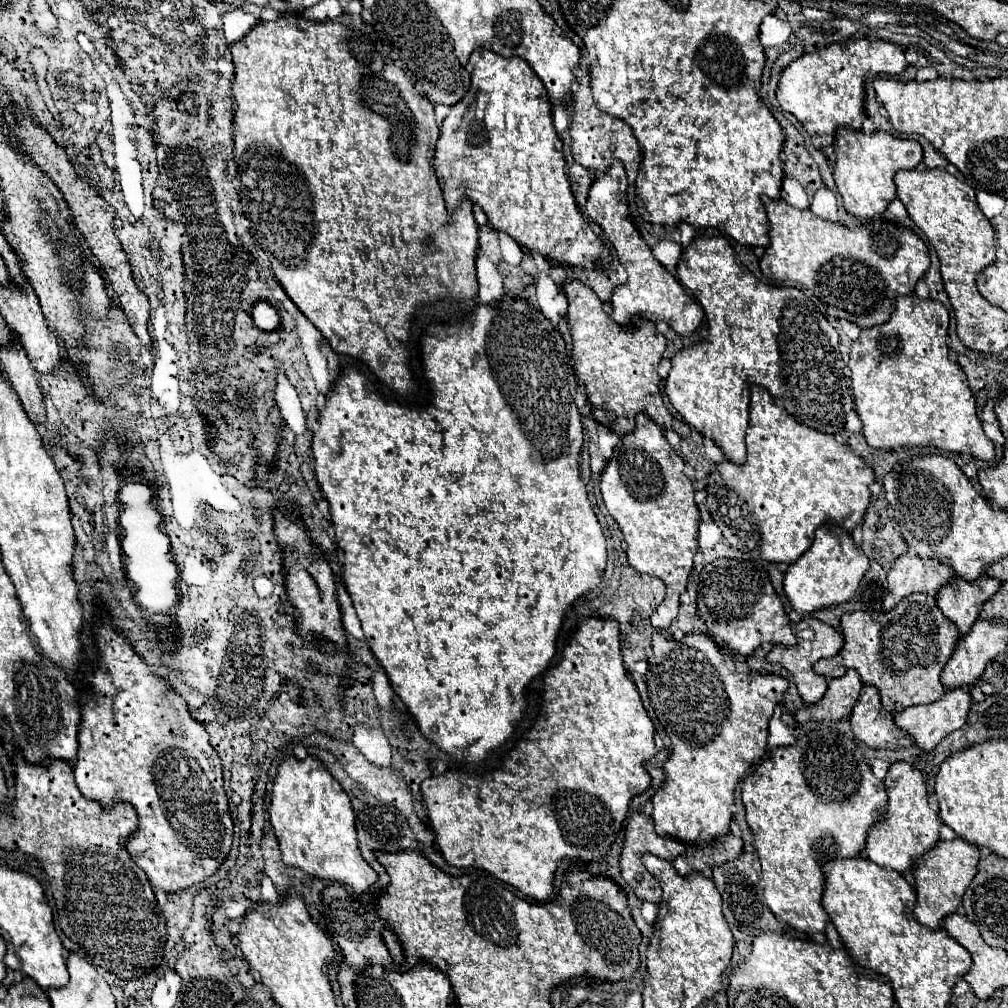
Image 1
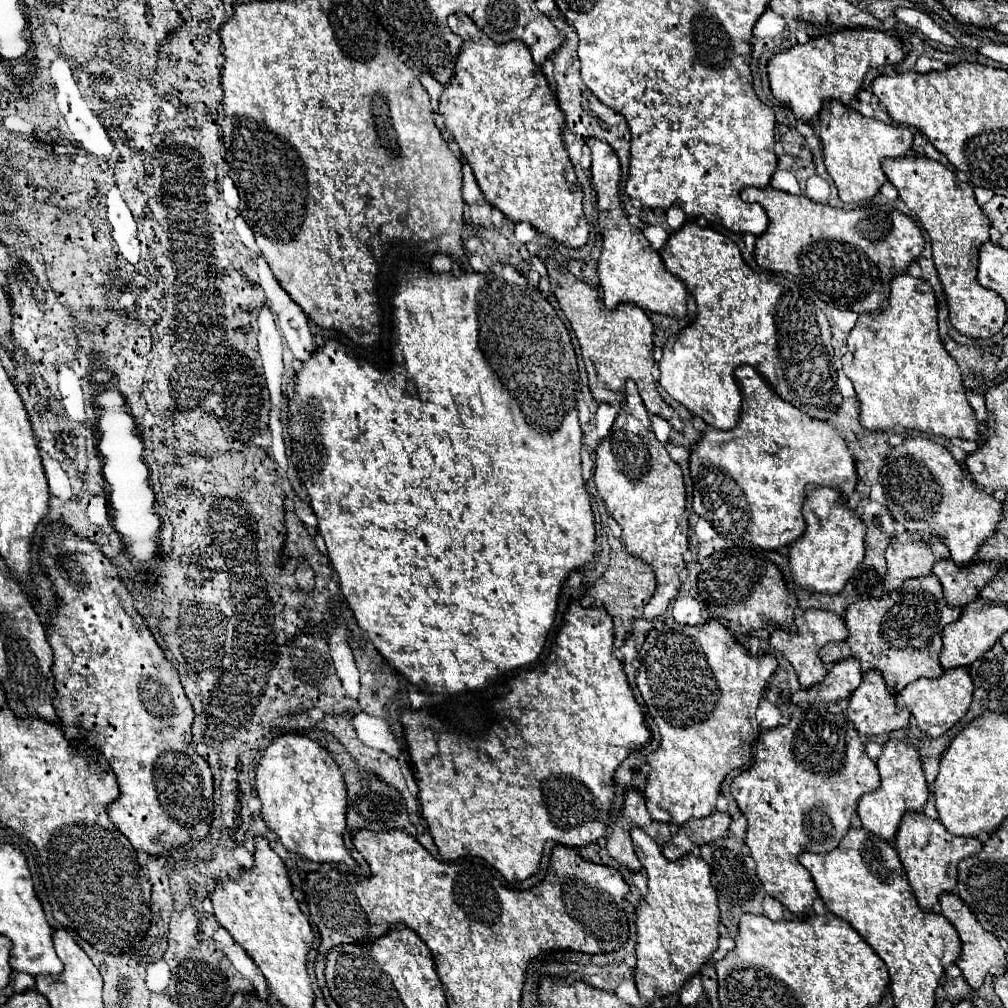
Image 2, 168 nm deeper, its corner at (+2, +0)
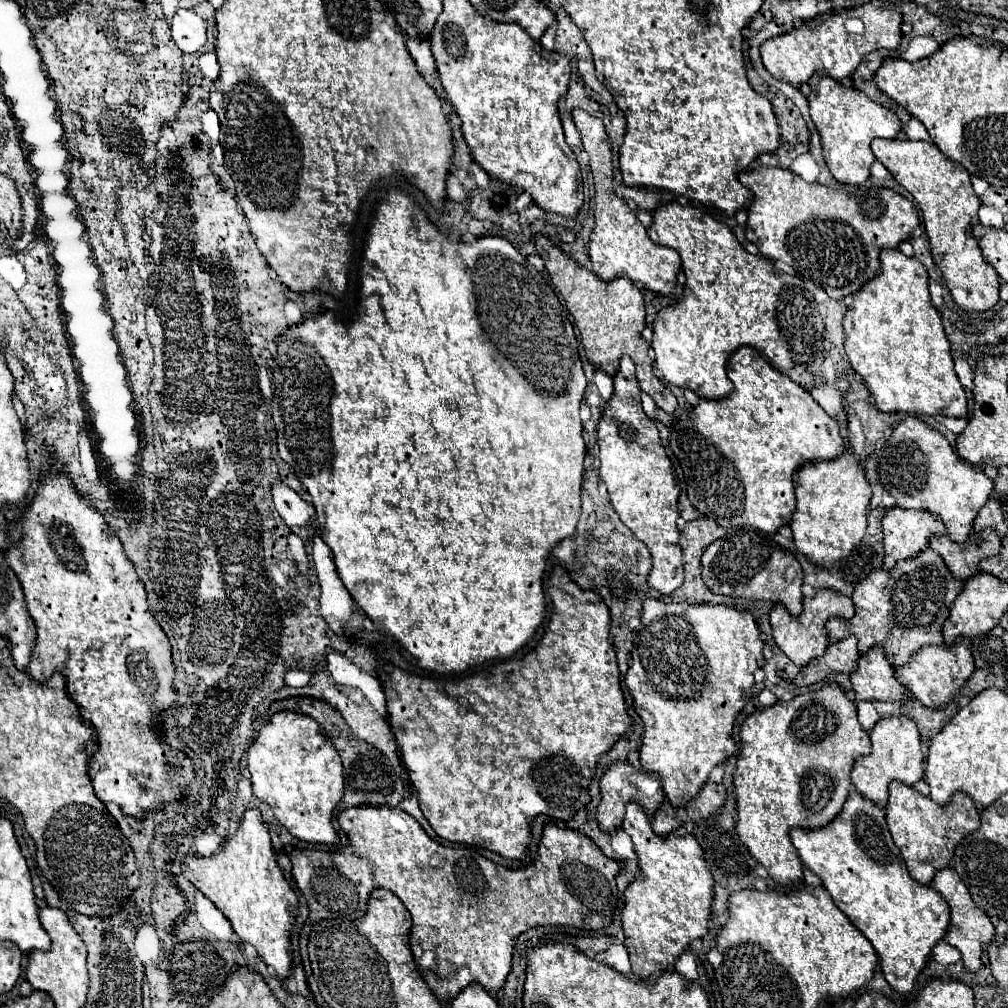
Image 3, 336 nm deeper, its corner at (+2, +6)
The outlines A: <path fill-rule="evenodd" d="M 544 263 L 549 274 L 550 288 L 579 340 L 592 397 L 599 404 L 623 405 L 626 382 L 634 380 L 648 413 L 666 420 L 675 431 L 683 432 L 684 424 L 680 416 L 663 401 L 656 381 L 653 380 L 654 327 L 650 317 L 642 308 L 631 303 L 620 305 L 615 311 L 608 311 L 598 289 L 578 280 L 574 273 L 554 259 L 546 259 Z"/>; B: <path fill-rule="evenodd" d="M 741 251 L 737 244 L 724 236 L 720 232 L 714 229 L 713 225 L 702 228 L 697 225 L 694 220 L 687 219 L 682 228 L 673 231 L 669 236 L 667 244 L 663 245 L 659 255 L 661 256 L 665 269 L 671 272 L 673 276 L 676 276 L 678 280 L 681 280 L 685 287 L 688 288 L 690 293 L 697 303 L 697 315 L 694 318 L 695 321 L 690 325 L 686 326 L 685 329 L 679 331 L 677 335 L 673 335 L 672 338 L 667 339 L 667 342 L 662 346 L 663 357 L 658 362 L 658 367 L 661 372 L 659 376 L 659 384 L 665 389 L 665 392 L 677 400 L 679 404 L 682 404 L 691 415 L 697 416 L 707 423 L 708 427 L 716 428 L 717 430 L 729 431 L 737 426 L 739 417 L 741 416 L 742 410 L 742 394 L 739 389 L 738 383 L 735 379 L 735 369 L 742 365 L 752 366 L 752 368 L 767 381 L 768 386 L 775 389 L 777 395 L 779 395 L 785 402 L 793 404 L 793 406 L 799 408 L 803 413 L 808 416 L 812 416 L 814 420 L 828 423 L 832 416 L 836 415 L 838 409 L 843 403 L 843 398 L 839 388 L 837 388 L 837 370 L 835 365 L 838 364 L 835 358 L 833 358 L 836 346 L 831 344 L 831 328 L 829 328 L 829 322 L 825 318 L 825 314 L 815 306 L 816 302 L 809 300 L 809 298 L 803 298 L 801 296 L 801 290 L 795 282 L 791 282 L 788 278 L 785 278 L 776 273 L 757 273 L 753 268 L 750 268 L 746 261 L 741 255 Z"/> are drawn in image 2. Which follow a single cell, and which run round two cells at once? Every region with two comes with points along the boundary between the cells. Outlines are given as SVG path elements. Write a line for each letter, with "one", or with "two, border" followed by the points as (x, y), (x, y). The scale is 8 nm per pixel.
A: one
B: one

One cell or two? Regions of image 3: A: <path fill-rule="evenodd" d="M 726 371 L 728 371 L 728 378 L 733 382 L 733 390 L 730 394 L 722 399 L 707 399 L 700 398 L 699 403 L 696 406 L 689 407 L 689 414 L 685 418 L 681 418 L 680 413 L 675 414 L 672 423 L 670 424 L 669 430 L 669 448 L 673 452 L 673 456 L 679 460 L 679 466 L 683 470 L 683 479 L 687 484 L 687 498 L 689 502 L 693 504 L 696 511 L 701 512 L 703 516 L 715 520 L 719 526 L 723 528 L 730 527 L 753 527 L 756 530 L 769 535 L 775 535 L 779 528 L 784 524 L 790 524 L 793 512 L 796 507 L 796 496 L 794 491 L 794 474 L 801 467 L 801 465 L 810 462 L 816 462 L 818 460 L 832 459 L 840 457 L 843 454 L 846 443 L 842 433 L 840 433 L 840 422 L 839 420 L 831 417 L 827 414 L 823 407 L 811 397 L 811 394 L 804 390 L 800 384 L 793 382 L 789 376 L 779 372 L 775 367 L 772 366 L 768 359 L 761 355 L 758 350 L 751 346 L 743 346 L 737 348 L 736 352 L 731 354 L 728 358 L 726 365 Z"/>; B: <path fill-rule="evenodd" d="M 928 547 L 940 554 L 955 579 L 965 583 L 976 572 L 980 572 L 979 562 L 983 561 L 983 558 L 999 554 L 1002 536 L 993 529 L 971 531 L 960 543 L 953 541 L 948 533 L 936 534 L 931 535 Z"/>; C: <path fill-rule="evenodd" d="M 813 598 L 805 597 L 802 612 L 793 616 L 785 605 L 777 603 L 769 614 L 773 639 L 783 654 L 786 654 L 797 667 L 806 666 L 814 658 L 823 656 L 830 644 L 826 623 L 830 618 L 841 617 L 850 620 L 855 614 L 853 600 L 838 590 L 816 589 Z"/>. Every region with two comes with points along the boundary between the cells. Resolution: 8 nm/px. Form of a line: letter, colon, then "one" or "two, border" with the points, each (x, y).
A: one
B: one
C: one

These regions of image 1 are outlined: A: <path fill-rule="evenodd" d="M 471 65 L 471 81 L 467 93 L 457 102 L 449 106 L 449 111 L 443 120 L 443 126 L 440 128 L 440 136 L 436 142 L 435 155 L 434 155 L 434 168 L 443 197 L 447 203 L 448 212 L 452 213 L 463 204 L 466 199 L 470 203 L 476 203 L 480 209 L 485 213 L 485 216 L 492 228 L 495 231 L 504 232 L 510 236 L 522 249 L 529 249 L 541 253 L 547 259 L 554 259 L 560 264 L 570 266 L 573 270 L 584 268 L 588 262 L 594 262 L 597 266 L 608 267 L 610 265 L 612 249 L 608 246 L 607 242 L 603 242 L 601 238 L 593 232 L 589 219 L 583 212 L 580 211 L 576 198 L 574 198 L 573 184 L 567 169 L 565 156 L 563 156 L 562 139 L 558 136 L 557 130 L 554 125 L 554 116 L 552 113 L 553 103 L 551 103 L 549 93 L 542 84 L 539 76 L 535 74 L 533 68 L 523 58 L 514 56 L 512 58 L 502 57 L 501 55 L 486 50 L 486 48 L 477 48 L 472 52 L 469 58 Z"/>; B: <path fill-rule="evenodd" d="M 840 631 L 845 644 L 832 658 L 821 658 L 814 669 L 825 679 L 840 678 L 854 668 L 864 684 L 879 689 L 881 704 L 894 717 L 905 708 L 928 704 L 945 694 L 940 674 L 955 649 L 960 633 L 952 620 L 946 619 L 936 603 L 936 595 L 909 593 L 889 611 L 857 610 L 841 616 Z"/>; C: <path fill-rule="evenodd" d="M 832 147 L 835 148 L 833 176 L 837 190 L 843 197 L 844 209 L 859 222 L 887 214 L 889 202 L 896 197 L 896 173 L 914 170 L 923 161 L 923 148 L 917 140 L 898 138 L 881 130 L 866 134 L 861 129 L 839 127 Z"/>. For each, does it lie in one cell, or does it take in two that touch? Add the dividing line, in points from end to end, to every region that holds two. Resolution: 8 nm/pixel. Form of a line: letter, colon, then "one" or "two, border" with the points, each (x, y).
A: one
B: one
C: one

